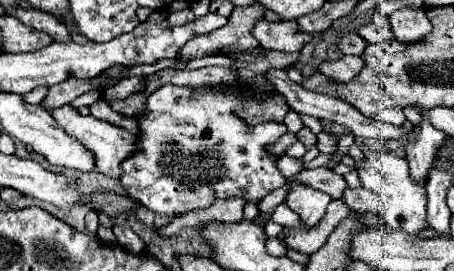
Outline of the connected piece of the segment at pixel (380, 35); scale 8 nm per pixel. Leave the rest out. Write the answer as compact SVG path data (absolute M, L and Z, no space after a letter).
M369 22L369 24L357 26L355 32L357 32L361 38L365 38L365 42L369 42L369 44L377 44L377 42L385 42L385 40L391 40L391 38L393 38L393 32L391 32L391 26L389 26L389 24L377 26L377 24Z

